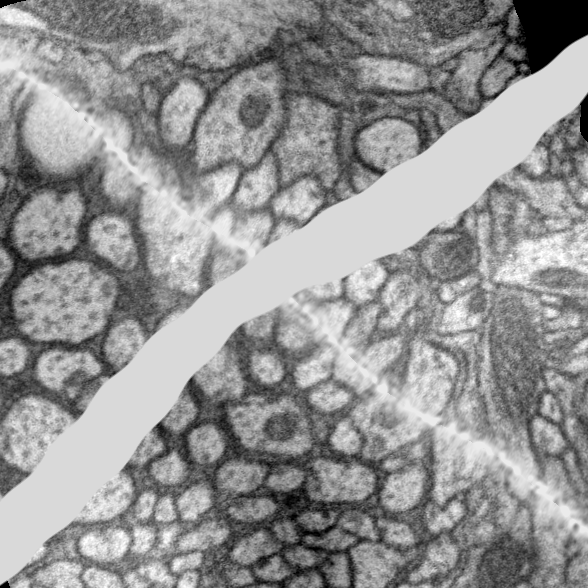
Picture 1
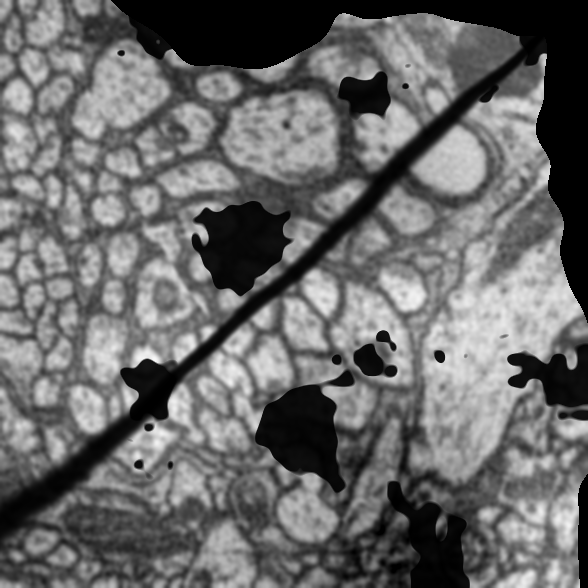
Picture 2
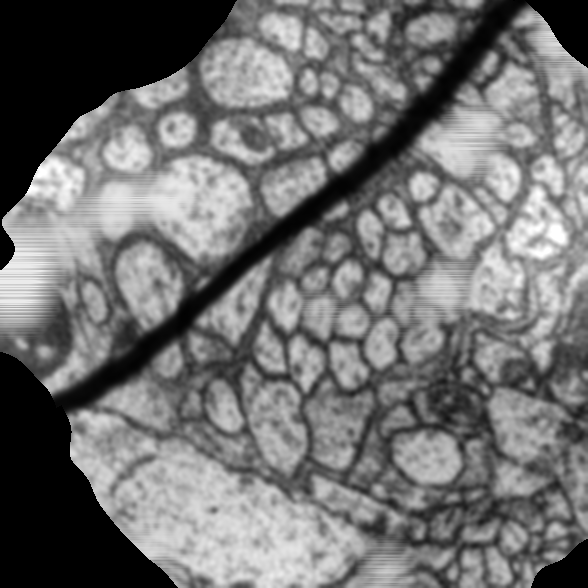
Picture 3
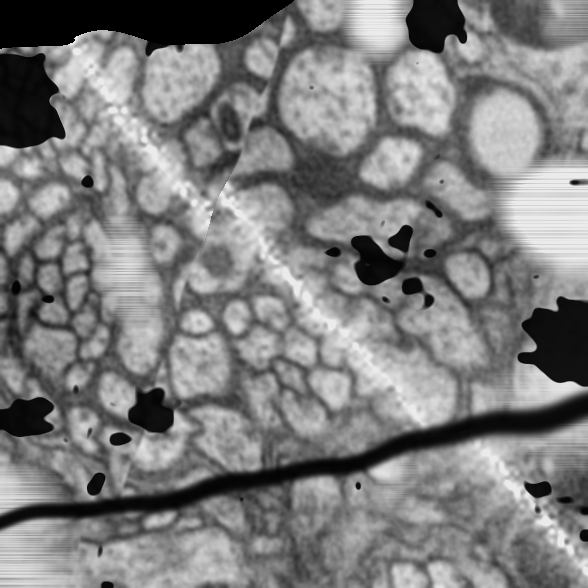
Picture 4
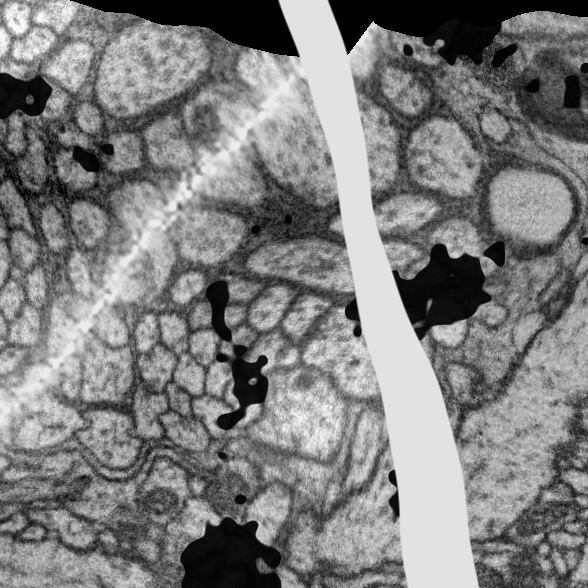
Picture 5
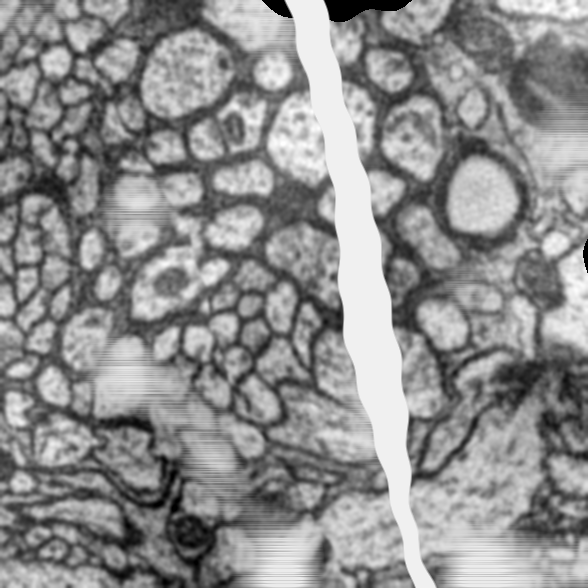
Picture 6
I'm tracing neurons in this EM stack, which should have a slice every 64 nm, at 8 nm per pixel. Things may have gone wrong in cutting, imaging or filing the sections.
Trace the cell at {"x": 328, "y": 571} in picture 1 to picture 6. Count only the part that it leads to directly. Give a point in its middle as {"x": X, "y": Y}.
{"x": 1, "y": 299}

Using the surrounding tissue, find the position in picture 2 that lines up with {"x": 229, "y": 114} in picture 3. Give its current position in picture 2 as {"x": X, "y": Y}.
{"x": 171, "y": 104}

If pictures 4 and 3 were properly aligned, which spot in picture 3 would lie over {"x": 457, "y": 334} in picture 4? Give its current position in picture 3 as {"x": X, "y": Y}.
{"x": 275, "y": 434}

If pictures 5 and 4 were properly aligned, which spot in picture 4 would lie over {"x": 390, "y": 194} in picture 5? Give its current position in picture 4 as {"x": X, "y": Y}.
{"x": 374, "y": 138}

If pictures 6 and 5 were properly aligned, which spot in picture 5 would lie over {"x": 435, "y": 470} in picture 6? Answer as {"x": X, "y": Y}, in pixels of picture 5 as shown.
{"x": 365, "y": 474}

